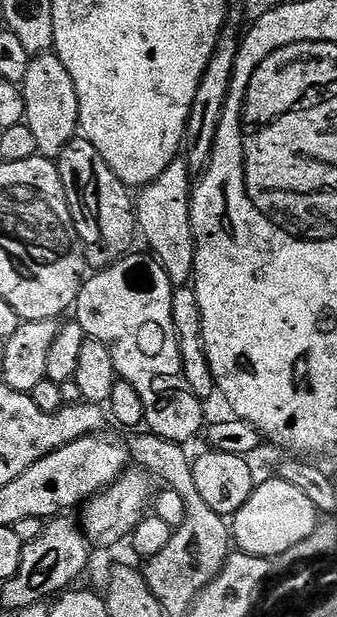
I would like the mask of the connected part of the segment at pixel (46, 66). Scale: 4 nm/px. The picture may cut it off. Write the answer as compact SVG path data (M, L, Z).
M53 51L35 55L28 66L28 74L24 74L24 82L20 85L24 94L25 123L28 130L36 137L38 155L56 158L79 135L78 115L80 102L76 98L76 86L72 86L72 74L64 70L64 62Z

